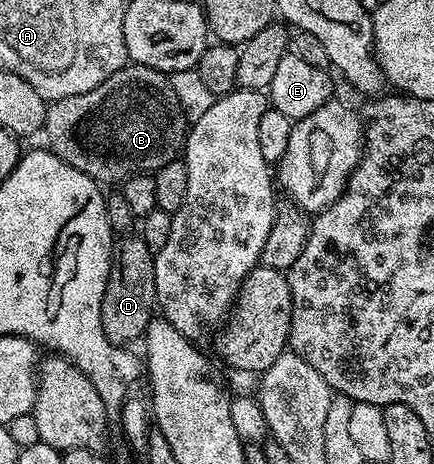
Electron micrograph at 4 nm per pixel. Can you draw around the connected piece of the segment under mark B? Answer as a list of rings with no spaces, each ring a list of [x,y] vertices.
[[[129,62],[111,74],[111,78],[95,86],[95,90],[52,101],[45,109],[44,132],[48,151],[55,153],[60,160],[102,185],[117,186],[138,174],[158,172],[167,162],[178,159],[185,146],[187,117],[166,73]]]

